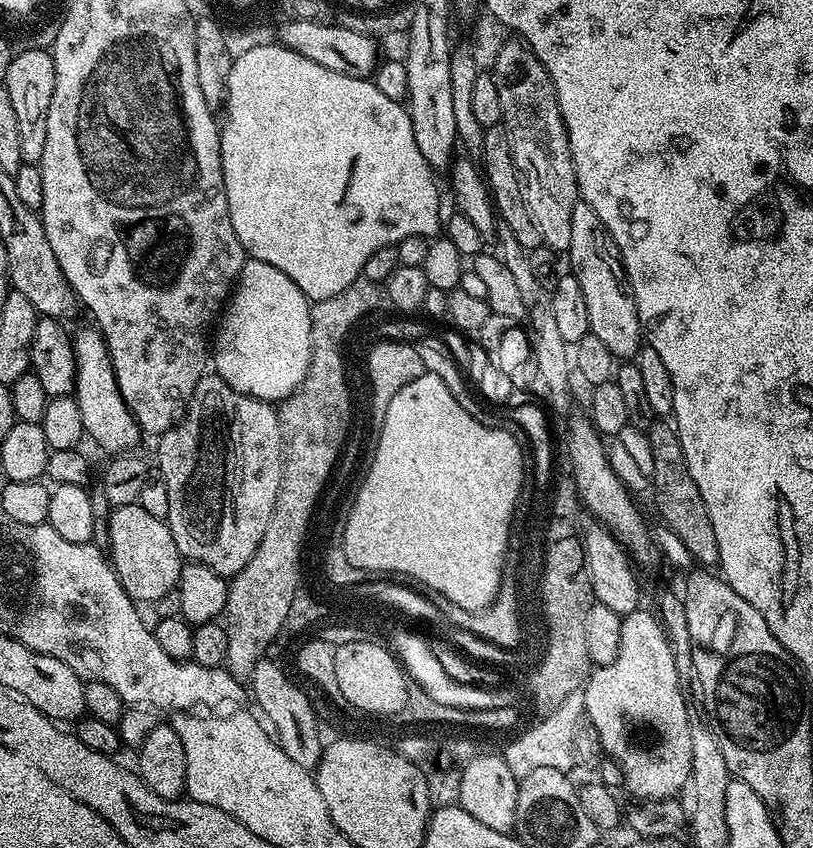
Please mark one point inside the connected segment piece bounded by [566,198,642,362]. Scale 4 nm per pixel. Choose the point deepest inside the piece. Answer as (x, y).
(595, 257)

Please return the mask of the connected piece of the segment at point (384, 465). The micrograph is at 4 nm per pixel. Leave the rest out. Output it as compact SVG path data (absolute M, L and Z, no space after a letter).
M425 372L410 386L402 386L394 398L390 398L389 409L386 410L384 424L379 427L379 437L374 444L374 455L368 473L364 476L360 487L354 493L356 501L352 509L347 509L348 521L343 532L344 559L358 568L366 570L390 570L410 574L418 578L430 590L438 590L450 598L458 606L471 612L478 612L481 608L488 608L496 601L496 596L502 591L500 575L504 572L504 551L508 548L510 533L512 531L512 516L515 514L516 504L522 499L520 487L524 484L526 473L522 466L522 450L518 450L518 442L510 438L506 430L498 430L490 426L482 426L478 418L466 414L462 406L454 399L454 394L446 390L446 382L438 378L438 374Z

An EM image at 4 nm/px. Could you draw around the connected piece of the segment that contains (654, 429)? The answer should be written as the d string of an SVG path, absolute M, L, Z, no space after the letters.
M656 422L647 429L647 433L650 455L654 457L654 482L650 489L650 497L652 496L653 502L656 503L657 514L664 519L661 520L663 527L678 534L682 546L690 550L697 565L719 565L718 537L714 534L706 502L702 502L702 494L698 494L698 485L690 474L690 466L686 466L686 454L682 454L682 442L675 427L668 422Z

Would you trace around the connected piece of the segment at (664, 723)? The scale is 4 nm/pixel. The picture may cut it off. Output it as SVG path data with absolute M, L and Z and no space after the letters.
M641 606L635 612L626 614L622 618L622 638L618 641L618 658L614 658L614 662L610 662L610 666L602 666L601 668L593 667L591 675L585 684L588 690L587 713L589 714L588 722L596 737L600 739L600 746L605 757L608 756L614 763L620 767L620 772L624 775L624 784L628 787L628 792L640 802L651 802L654 800L671 800L679 797L684 789L688 787L688 779L690 778L690 718L688 717L689 701L684 700L684 692L682 681L676 663L674 662L674 654L672 647L668 641L668 635L664 633L664 627L660 624L659 615L655 611L647 612L647 607Z

